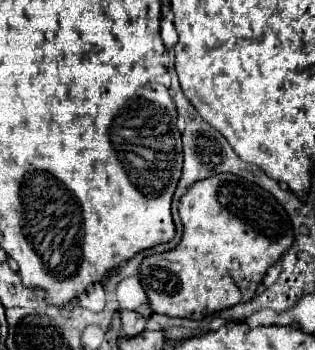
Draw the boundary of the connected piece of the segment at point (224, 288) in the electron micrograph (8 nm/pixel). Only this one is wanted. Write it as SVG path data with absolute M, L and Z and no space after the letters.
M222 173L210 179L196 181L178 203L178 213L184 225L182 241L176 249L160 255L146 257L140 267L140 281L156 313L168 317L186 317L202 321L226 307L246 303L254 297L256 287L262 283L266 271L282 259L294 243L294 231L288 213L274 199L272 193L232 173Z

